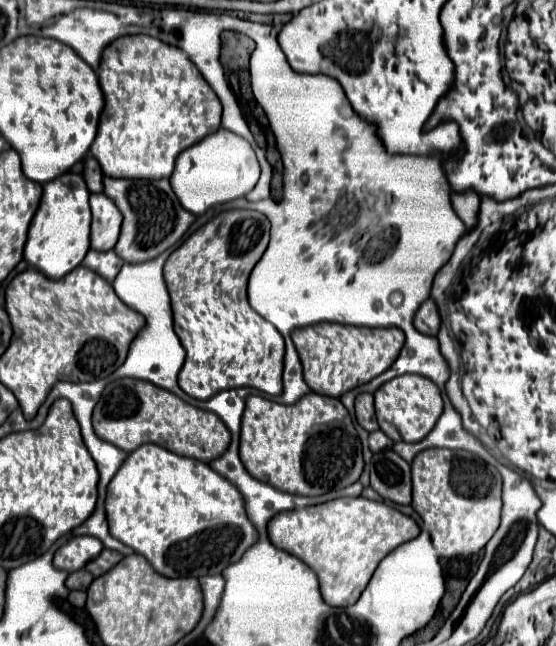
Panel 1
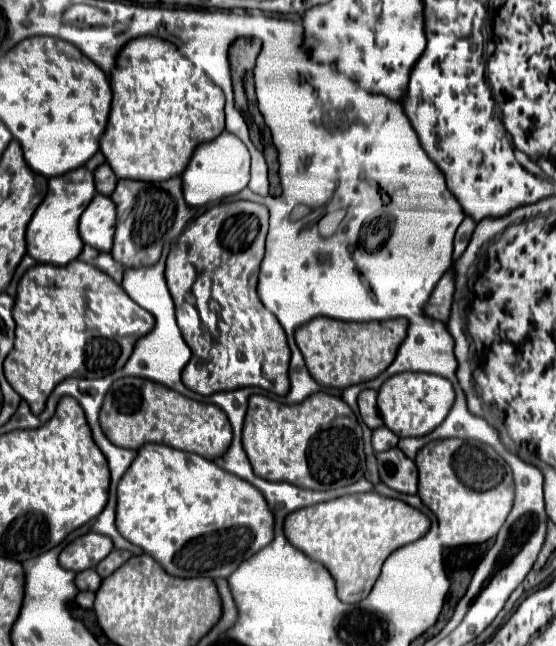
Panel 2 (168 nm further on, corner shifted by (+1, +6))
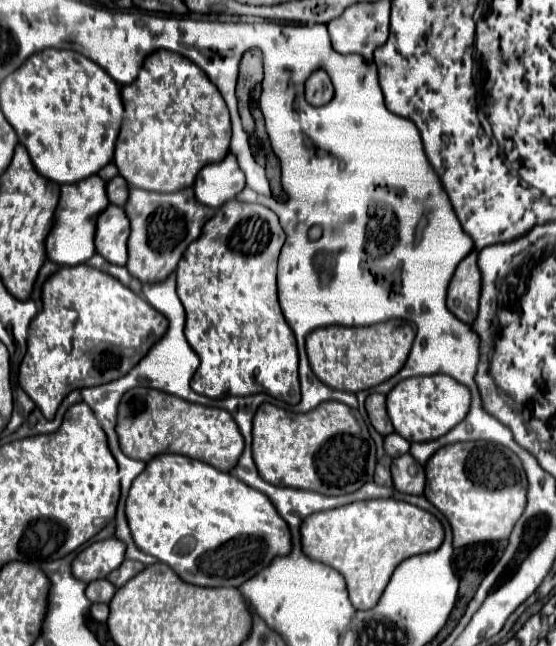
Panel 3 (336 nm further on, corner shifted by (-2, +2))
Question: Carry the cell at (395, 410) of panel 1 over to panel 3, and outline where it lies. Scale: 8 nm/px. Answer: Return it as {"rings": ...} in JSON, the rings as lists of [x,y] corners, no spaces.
{"rings":[[[446,374],[416,376],[400,380],[386,396],[388,416],[392,420],[394,432],[410,442],[428,442],[444,436],[458,422],[464,420],[470,406],[470,392],[466,386],[458,384]]]}

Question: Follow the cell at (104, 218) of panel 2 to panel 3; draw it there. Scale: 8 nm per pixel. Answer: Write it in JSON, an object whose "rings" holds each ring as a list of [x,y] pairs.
{"rings":[[[110,204],[96,220],[96,252],[110,260],[112,264],[124,266],[128,260],[126,240],[130,234],[130,222],[124,208]]]}

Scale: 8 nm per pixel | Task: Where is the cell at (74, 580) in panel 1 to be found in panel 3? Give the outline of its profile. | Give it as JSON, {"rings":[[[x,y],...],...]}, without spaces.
{"rings":[[[94,580],[86,586],[86,598],[90,602],[110,602],[116,592],[116,586],[108,580]]]}

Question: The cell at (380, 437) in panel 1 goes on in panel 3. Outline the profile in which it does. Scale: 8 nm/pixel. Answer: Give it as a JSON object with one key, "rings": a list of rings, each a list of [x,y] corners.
{"rings":[[[394,432],[394,434],[388,434],[388,436],[384,438],[384,450],[386,450],[386,454],[392,456],[392,458],[406,454],[408,448],[410,448],[410,442],[404,440],[404,438],[402,438],[400,434],[396,434],[396,432]]]}

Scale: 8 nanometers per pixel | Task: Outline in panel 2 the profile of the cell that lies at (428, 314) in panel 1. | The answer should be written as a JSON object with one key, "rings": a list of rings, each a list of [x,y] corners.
{"rings":[[[447,270],[443,274],[443,278],[439,280],[437,288],[433,290],[433,294],[431,294],[431,298],[429,298],[427,306],[425,306],[425,314],[435,318],[435,320],[447,322],[449,314],[451,314],[453,294],[455,294],[455,272]]]}

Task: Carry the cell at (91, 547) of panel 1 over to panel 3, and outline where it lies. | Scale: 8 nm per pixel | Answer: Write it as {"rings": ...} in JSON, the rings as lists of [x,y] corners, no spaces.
{"rings":[[[108,538],[86,546],[72,562],[74,576],[82,582],[106,578],[124,560],[126,546],[118,538]]]}

